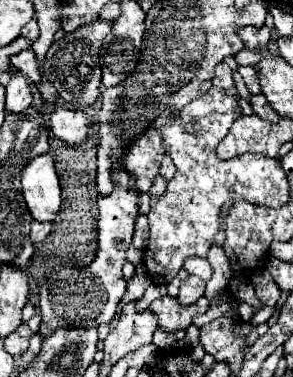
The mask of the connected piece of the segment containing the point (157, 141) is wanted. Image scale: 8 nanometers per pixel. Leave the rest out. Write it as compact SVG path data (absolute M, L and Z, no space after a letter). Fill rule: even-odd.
M149 125L141 137L131 141L129 149L125 151L125 167L129 173L135 173L137 187L147 193L159 173L159 165L165 155L165 145L161 133Z

